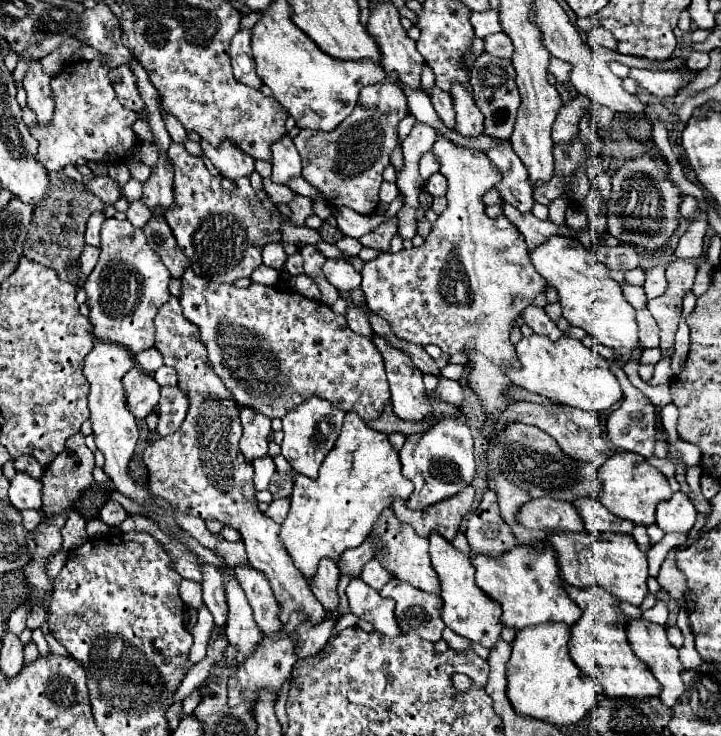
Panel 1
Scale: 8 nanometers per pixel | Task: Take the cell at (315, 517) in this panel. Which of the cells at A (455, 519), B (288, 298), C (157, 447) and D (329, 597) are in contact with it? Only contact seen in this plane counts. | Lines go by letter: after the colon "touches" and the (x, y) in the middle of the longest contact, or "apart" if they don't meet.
A: touches (395, 499)
B: touches (356, 414)
C: touches (290, 557)
D: touches (318, 566)

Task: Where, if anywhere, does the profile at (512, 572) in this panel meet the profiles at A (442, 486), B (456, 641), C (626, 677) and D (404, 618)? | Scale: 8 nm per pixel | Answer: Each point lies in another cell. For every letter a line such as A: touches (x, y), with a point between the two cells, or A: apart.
A: apart
B: apart
C: touches (575, 602)
D: apart

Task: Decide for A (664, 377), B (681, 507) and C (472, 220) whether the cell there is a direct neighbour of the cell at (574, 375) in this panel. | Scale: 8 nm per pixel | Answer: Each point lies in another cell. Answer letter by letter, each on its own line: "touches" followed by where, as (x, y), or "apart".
A: apart
B: apart
C: touches (511, 365)

